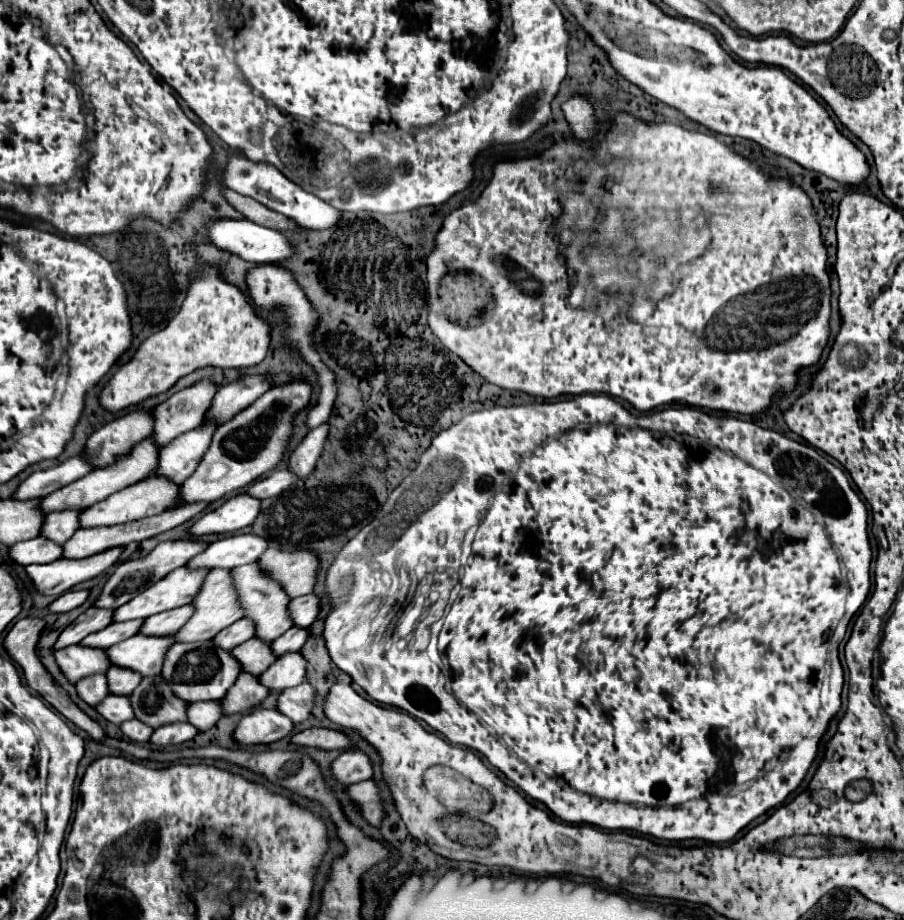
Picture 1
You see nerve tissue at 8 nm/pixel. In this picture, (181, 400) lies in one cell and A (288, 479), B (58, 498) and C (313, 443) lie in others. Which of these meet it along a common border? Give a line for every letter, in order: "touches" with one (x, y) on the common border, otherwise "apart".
A: apart
B: touches (154, 443)
C: apart

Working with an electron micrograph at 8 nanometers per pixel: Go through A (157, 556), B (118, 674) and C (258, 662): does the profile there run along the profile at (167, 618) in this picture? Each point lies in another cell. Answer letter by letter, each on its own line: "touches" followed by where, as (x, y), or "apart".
A: apart
B: apart
C: apart

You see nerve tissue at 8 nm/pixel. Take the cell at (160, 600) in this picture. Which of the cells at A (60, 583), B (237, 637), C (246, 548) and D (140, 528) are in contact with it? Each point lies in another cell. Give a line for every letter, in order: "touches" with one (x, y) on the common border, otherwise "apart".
A: apart
B: apart
C: touches (196, 568)
D: apart

